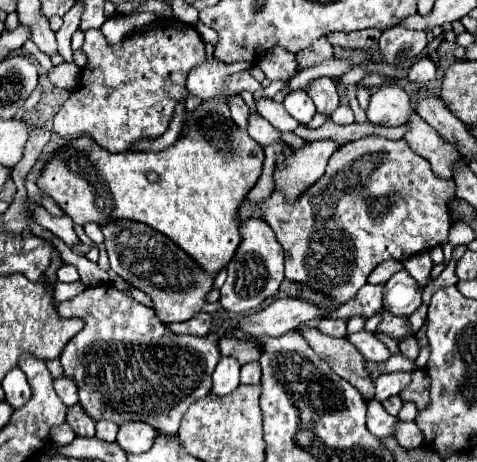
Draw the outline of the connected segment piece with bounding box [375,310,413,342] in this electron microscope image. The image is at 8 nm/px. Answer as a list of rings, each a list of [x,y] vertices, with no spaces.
[[[383,310],[381,322],[379,322],[379,326],[375,328],[375,332],[383,332],[385,336],[395,336],[397,342],[401,342],[401,340],[413,336],[413,330],[411,330],[411,326],[409,326],[409,318],[407,318],[407,316],[405,316],[405,318],[403,318],[403,316],[393,316],[393,314],[387,312],[387,310]]]

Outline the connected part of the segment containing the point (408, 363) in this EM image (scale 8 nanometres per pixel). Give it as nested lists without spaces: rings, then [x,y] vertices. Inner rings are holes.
[[[397,354],[397,356],[391,356],[387,362],[383,364],[375,364],[375,362],[367,362],[367,370],[373,372],[375,368],[383,368],[383,372],[415,372],[415,362],[405,358],[403,354]]]

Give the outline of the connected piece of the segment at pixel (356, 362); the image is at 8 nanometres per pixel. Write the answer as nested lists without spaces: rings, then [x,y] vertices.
[[[303,328],[301,334],[317,352],[317,356],[325,360],[341,378],[351,382],[365,400],[375,398],[375,384],[369,372],[365,372],[367,360],[361,356],[361,352],[357,352],[357,348],[353,348],[353,344],[349,344],[347,338],[331,338],[321,334],[317,328]]]

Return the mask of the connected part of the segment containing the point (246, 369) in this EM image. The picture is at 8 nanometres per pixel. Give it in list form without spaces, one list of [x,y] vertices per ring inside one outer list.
[[[257,362],[241,366],[241,384],[259,384],[259,380],[261,380],[261,366]]]

